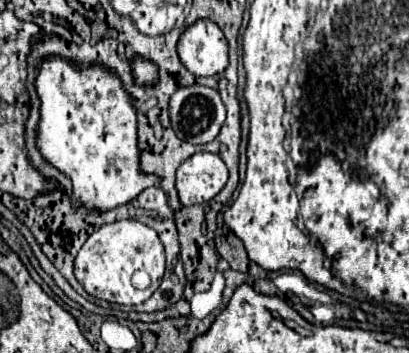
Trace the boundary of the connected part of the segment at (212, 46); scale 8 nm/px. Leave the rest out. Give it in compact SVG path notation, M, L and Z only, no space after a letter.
M198 19L188 25L176 45L182 65L198 75L208 77L222 73L228 67L228 43L220 27L208 19Z

